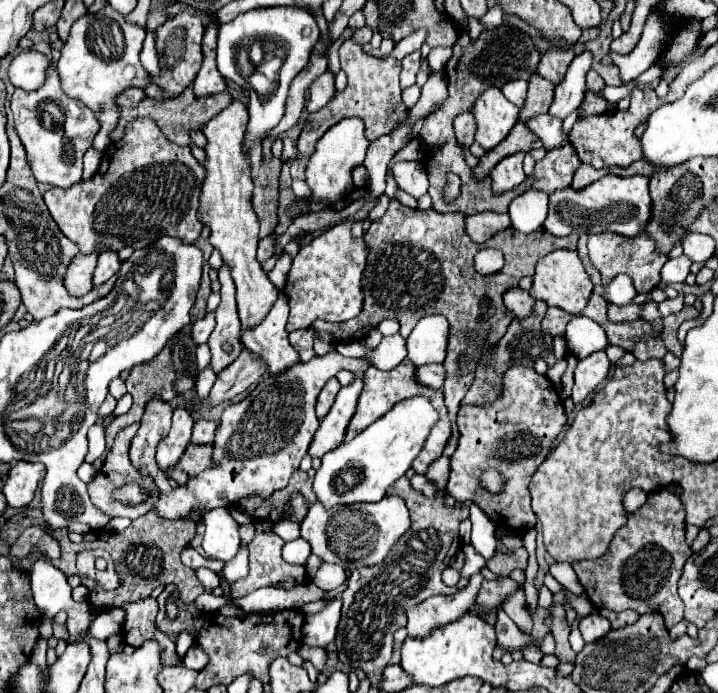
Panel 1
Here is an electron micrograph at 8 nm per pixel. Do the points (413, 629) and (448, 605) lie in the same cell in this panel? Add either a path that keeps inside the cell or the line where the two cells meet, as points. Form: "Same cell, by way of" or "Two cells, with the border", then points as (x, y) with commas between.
Same cell, by way of (434, 617)

